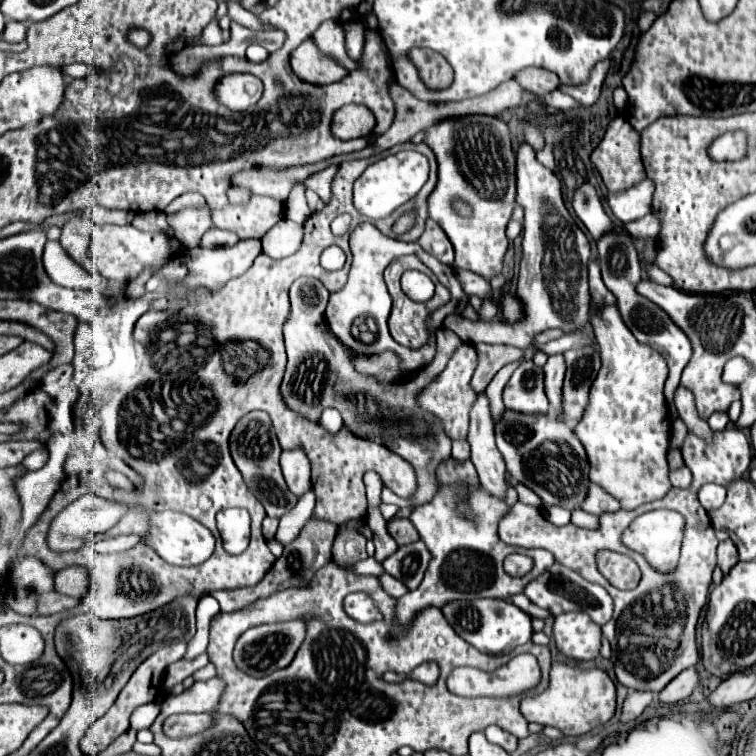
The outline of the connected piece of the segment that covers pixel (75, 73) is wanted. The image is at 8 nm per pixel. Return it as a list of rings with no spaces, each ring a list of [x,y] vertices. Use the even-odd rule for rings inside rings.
[[[72,63],[72,65],[66,65],[64,67],[66,75],[72,77],[72,79],[82,79],[82,77],[88,77],[92,71],[96,71],[92,65],[86,65],[86,63]]]

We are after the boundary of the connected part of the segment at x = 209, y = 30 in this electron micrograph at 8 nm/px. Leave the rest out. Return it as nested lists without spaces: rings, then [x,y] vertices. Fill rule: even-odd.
[[[208,23],[200,35],[200,45],[220,45],[222,41],[228,41],[230,33],[228,31],[222,31],[218,27],[218,23]]]

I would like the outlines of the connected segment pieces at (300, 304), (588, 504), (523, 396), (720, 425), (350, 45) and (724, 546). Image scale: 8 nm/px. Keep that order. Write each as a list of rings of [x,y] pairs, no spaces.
[[[300,277],[290,287],[290,315],[284,325],[284,341],[288,363],[284,371],[284,379],[280,385],[282,399],[288,409],[302,415],[310,423],[320,423],[320,415],[324,409],[334,407],[342,413],[344,425],[360,439],[376,441],[390,449],[392,453],[410,461],[418,473],[418,493],[414,497],[404,499],[392,493],[388,487],[382,489],[382,503],[394,503],[400,509],[410,505],[428,503],[438,491],[438,467],[448,461],[452,441],[438,433],[438,425],[426,417],[426,413],[418,413],[418,405],[414,403],[414,395],[422,385],[428,385],[446,365],[450,353],[462,345],[462,339],[446,329],[440,327],[436,331],[436,355],[434,359],[410,373],[400,383],[380,383],[374,377],[358,375],[344,355],[338,341],[326,331],[324,327],[324,309],[328,303],[328,289],[318,279]]]
[[[590,483],[588,495],[586,495],[586,499],[582,501],[580,509],[582,509],[582,511],[588,511],[588,513],[592,513],[592,515],[598,515],[598,513],[606,513],[606,511],[620,509],[620,505],[618,505],[618,501],[614,501],[614,497],[608,497],[602,487]]]
[[[520,363],[504,387],[504,405],[522,413],[546,413],[548,401],[544,395],[544,373],[534,363]]]
[[[712,413],[708,417],[708,425],[710,425],[712,431],[722,431],[722,429],[728,427],[728,423],[730,423],[730,419],[728,419],[726,413]]]
[[[353,20],[343,23],[343,27],[346,29],[346,51],[352,59],[360,59],[364,51],[364,24]]]
[[[730,539],[722,541],[718,545],[718,567],[722,569],[724,575],[728,575],[728,571],[738,563],[738,553],[736,553],[736,547]]]

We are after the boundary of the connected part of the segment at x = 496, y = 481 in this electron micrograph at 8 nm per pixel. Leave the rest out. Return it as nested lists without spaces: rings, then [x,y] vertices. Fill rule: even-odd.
[[[484,393],[478,395],[478,401],[474,403],[470,411],[468,443],[472,447],[470,461],[478,471],[482,489],[494,495],[496,499],[504,501],[506,491],[508,491],[506,467],[494,441],[494,421],[492,421],[488,399]]]

